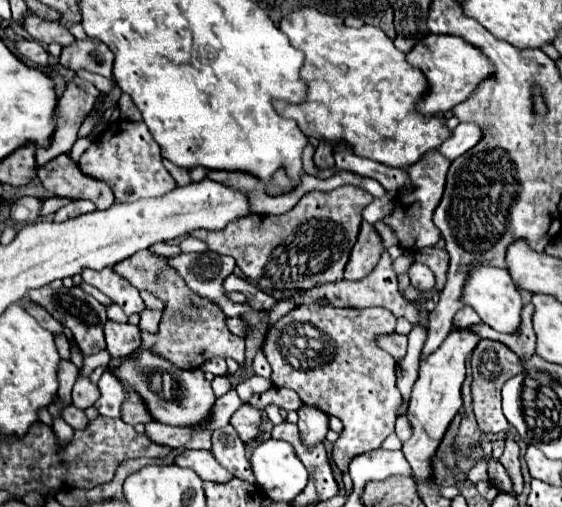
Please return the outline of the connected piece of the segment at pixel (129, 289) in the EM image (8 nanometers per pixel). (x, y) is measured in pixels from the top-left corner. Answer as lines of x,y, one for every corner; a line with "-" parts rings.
106,267
102,271
94,271
94,269
84,269
82,279
90,285
94,285
96,289
100,289
106,297
112,299
112,303
120,305
122,311
126,315
132,313
142,313
144,311
144,303
142,297
138,293
136,287
132,287
126,279
120,279
118,273
114,273
112,267

